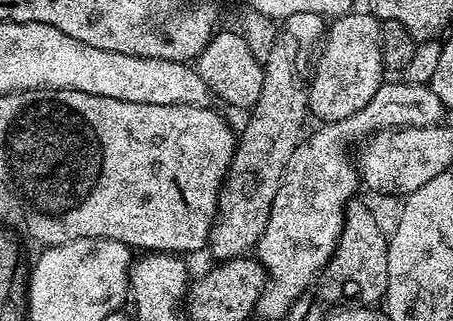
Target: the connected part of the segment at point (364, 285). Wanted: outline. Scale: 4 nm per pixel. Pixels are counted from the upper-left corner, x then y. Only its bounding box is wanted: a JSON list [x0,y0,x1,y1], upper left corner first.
[325,201,387,305]

